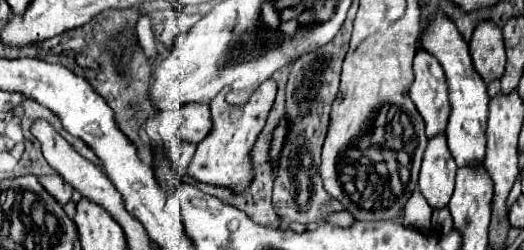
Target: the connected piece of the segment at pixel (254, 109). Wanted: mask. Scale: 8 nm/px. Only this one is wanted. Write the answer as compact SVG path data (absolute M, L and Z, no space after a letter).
M273 78L265 80L251 96L251 100L245 106L233 108L233 105L226 101L225 93L230 90L225 87L215 98L209 102L211 106L211 122L213 128L205 140L197 144L197 152L189 164L189 174L201 182L227 186L233 190L245 190L251 180L251 164L249 164L249 152L253 148L253 142L257 140L261 128L265 126L267 114L273 106L277 84Z

